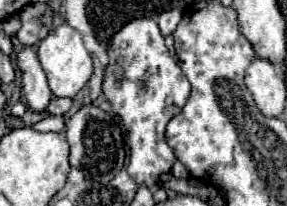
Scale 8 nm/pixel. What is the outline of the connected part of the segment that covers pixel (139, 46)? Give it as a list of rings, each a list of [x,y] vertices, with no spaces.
[[[136,18],[124,24],[108,44],[108,66],[104,70],[102,92],[112,104],[112,110],[122,118],[128,130],[130,162],[128,174],[148,188],[156,186],[160,176],[172,170],[176,156],[166,144],[166,124],[184,108],[190,96],[190,82],[184,76],[178,60],[168,52],[164,36],[152,18]]]

